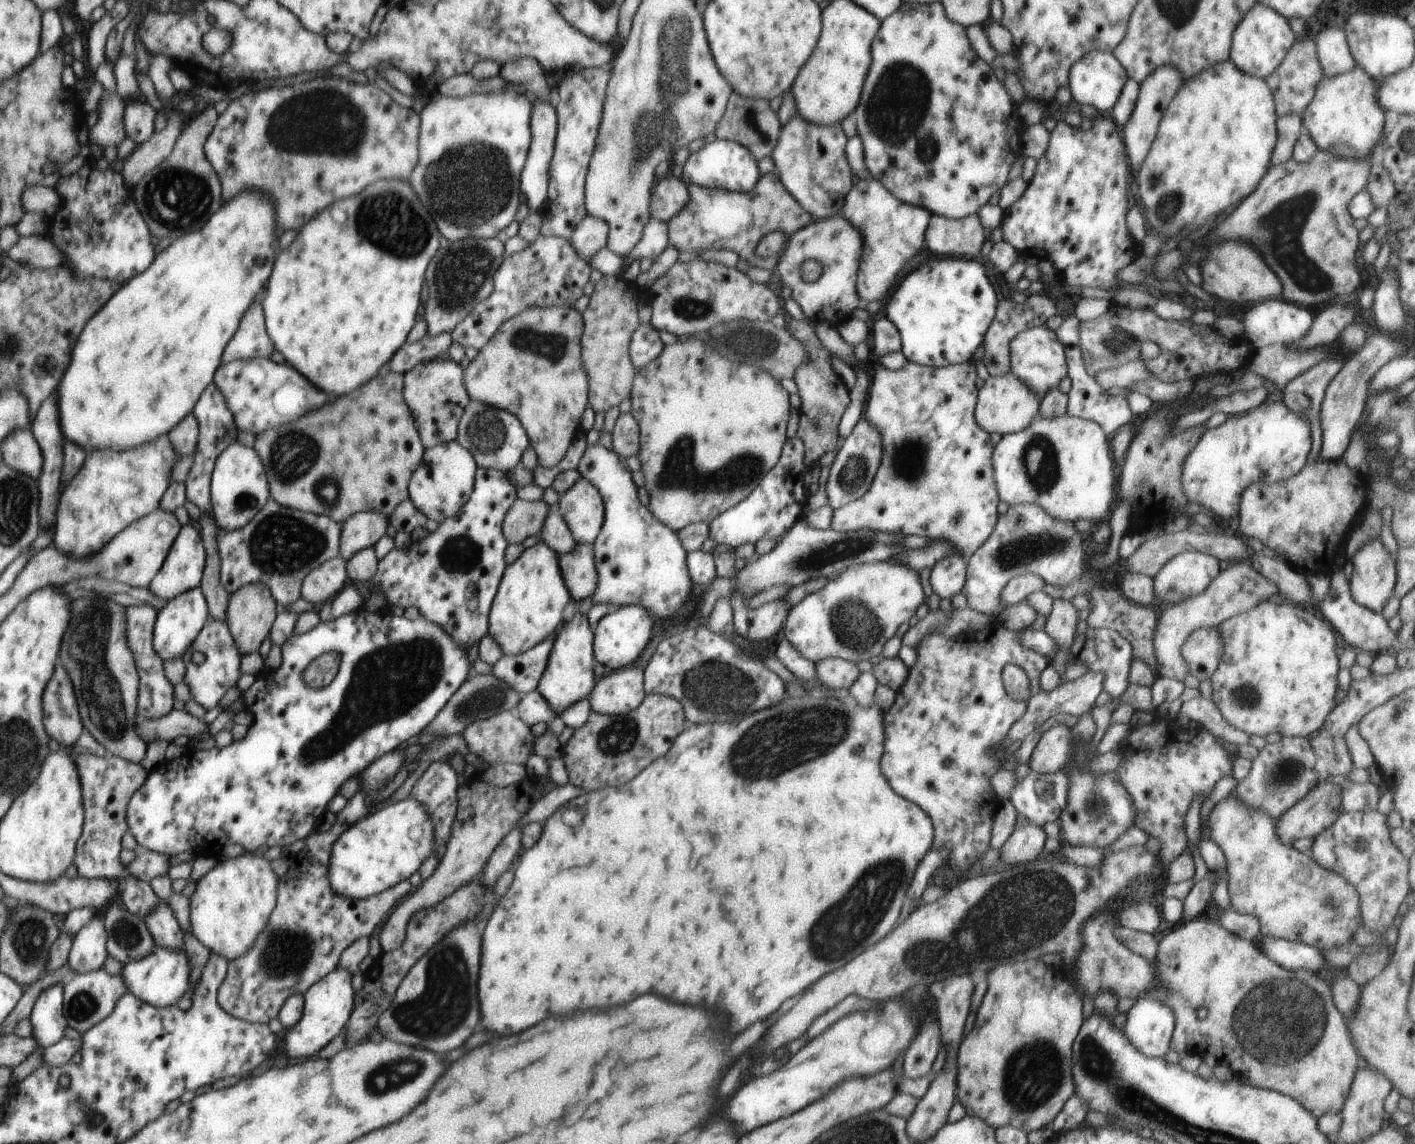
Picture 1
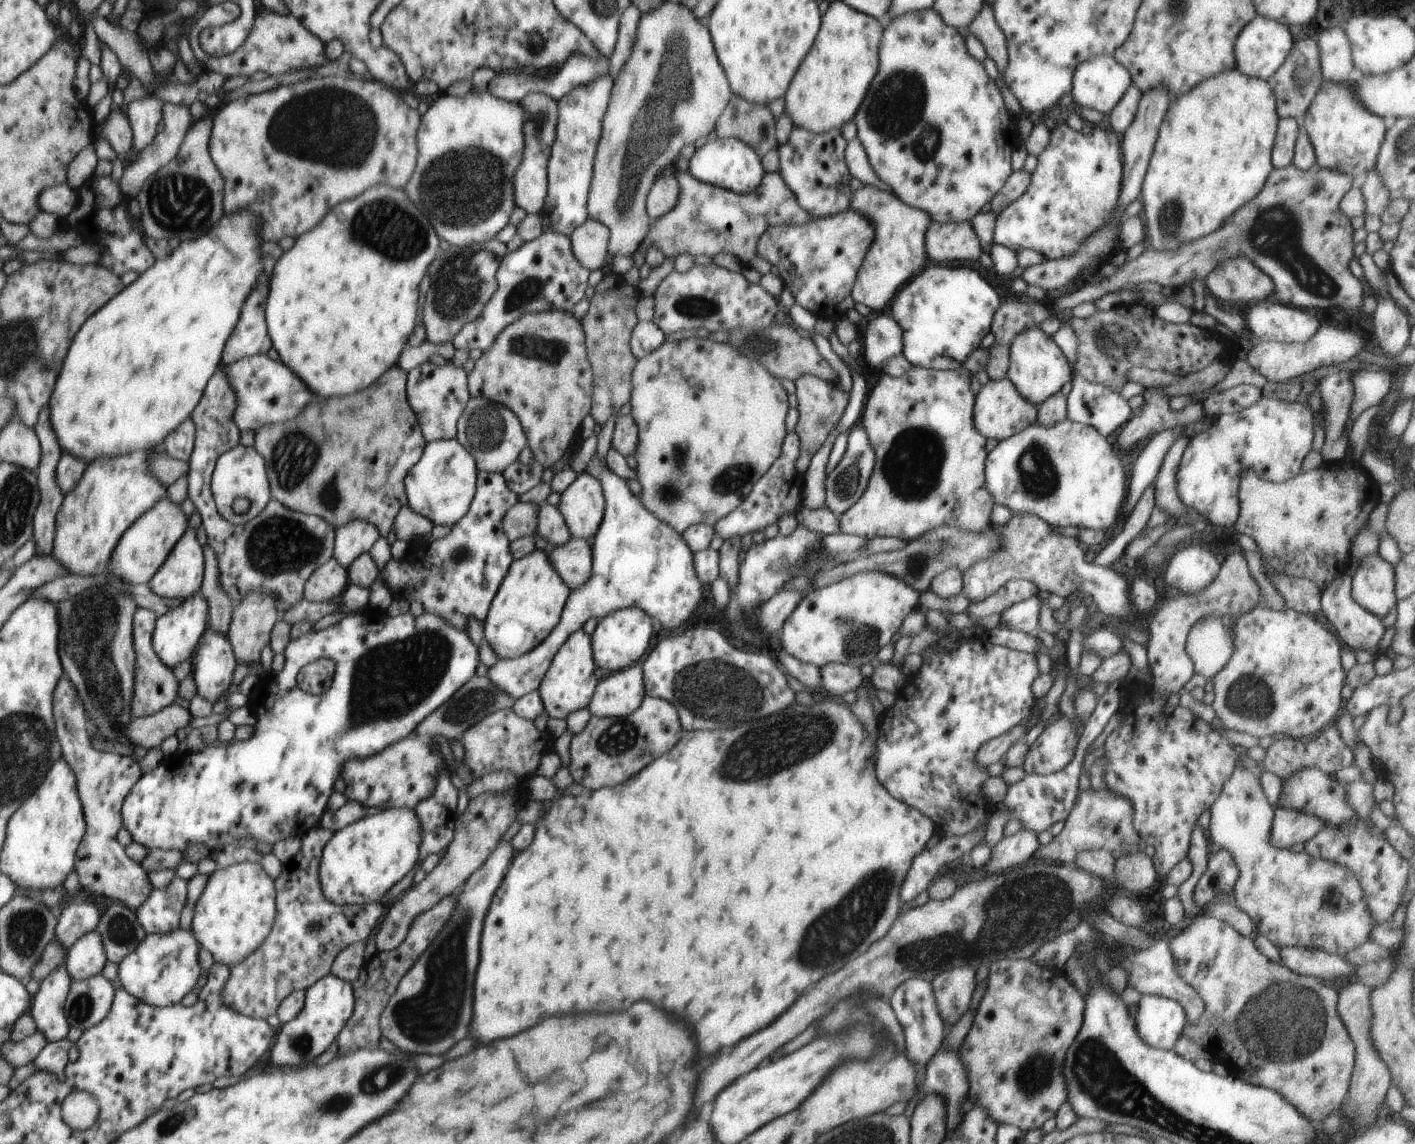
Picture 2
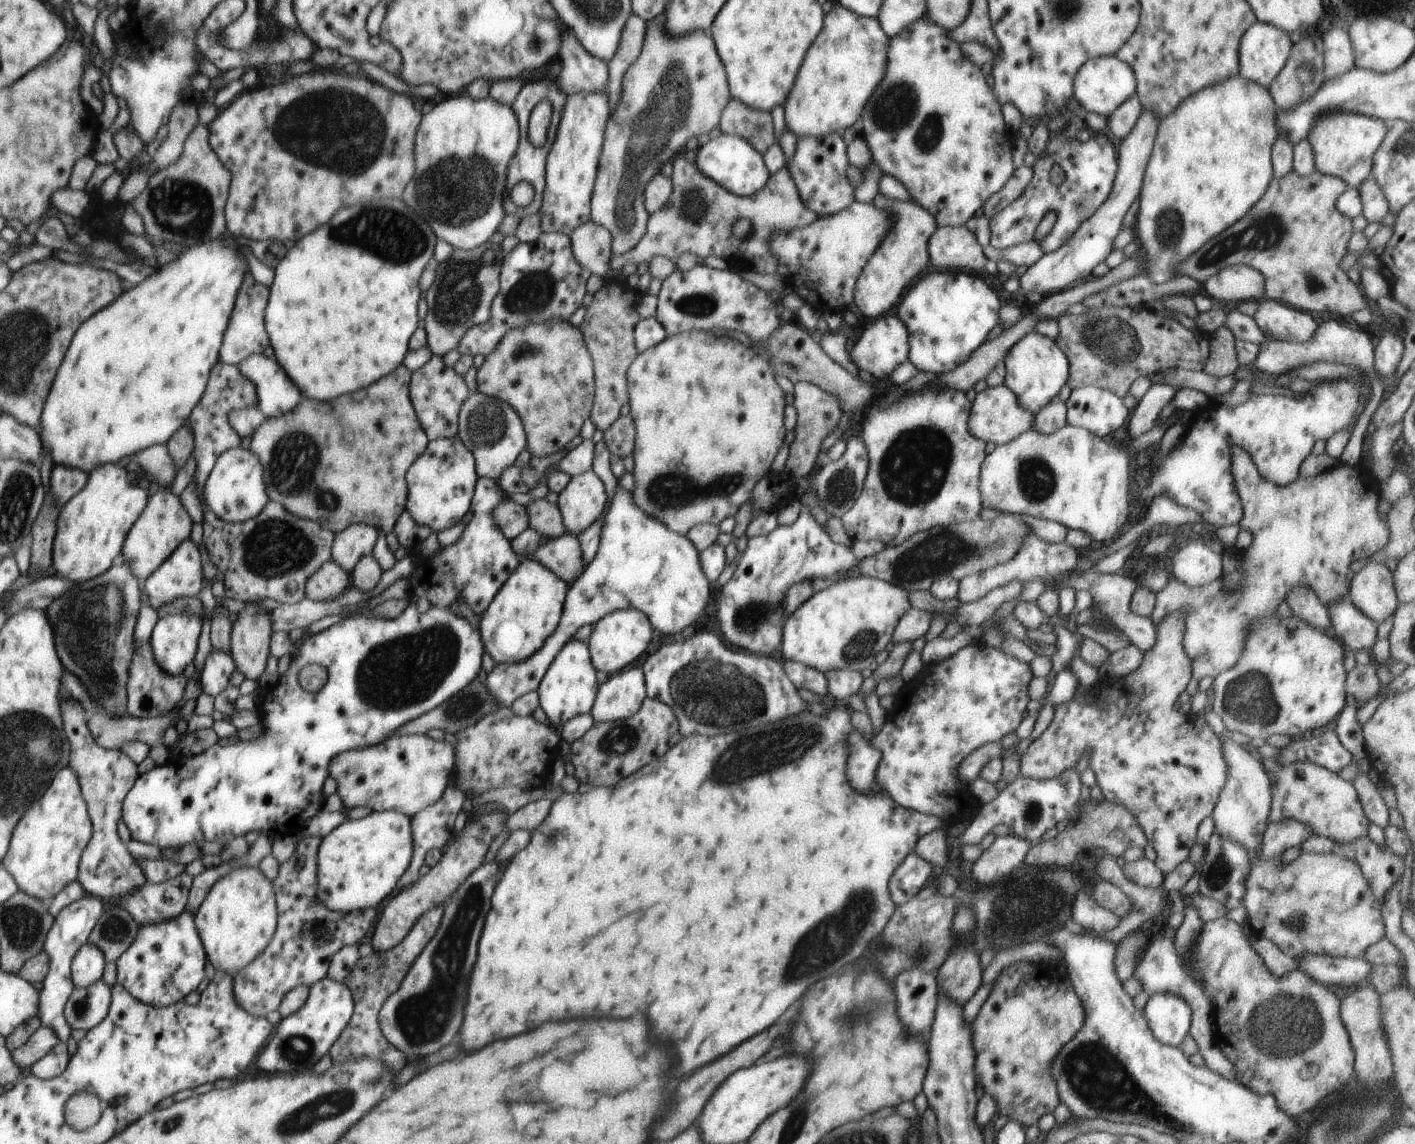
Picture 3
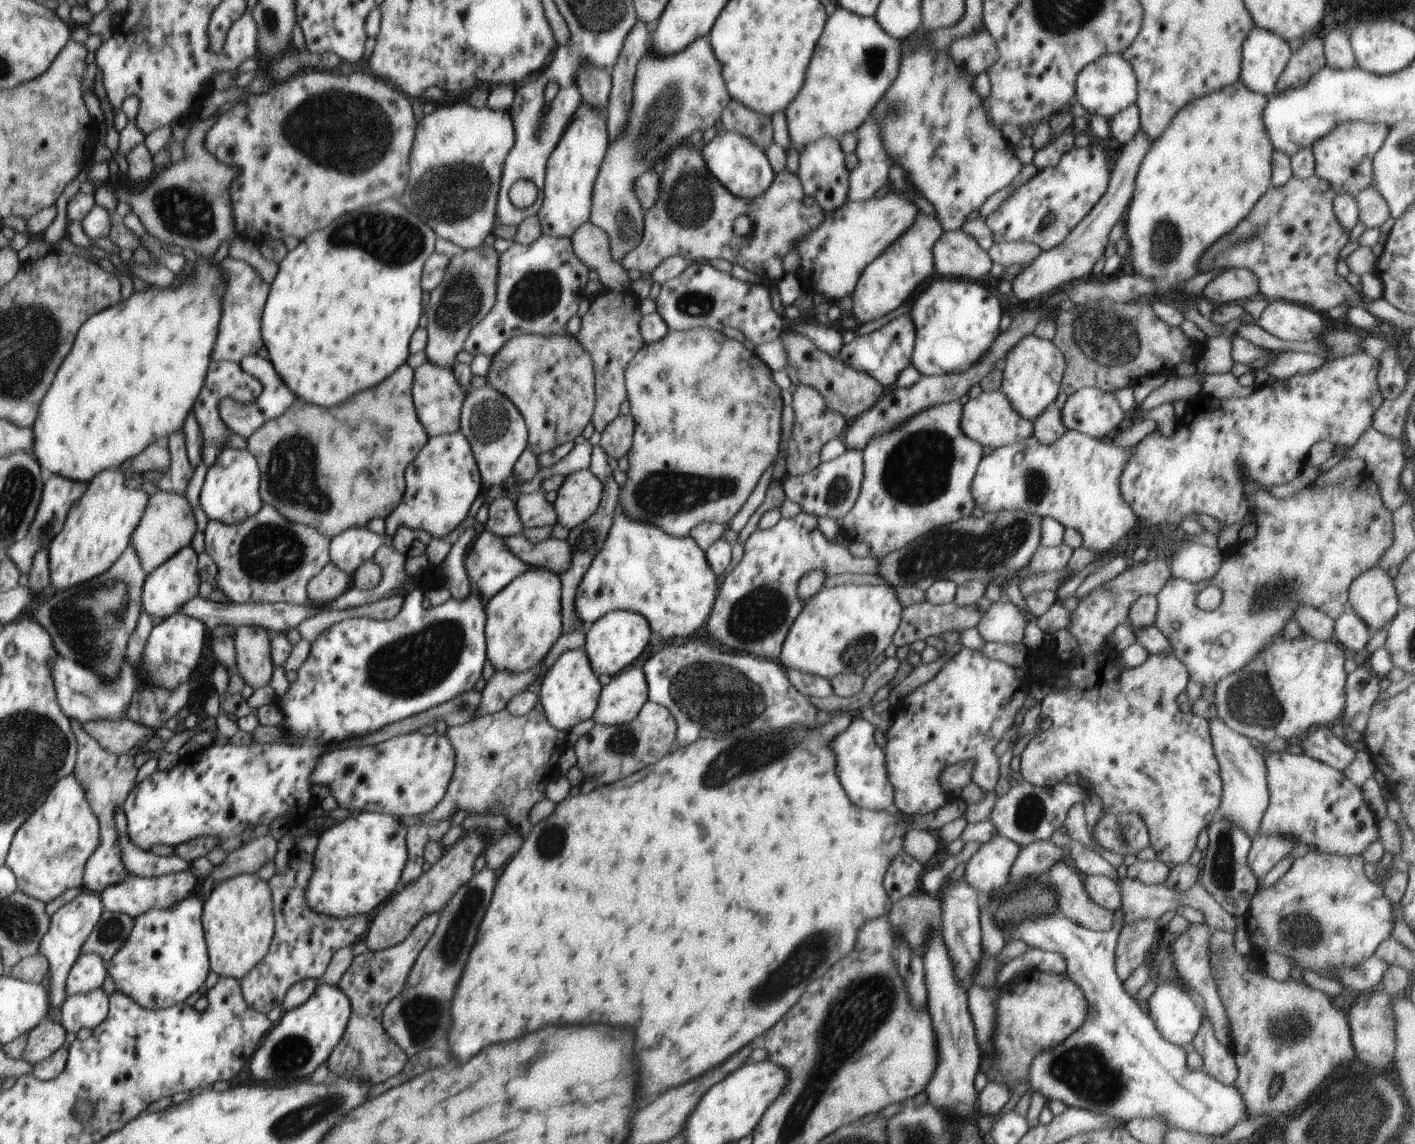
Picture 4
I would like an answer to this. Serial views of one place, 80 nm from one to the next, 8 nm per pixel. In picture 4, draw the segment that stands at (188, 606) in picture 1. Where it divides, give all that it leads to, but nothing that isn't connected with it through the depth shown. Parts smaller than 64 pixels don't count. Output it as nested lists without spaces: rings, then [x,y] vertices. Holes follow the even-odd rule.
[[[176,613],[174,616],[157,621],[150,638],[147,640],[143,662],[138,667],[131,667],[127,663],[125,656],[125,662],[119,669],[119,676],[115,681],[104,681],[101,675],[97,675],[95,672],[80,666],[80,664],[72,659],[60,657],[57,654],[57,657],[51,662],[50,666],[59,704],[69,718],[78,719],[82,724],[86,721],[100,719],[121,719],[126,717],[127,708],[131,703],[131,696],[142,687],[150,685],[151,687],[173,689],[179,687],[180,683],[188,681],[192,670],[198,666],[198,660],[202,658],[202,650],[204,650],[203,621],[196,619],[196,617]]]

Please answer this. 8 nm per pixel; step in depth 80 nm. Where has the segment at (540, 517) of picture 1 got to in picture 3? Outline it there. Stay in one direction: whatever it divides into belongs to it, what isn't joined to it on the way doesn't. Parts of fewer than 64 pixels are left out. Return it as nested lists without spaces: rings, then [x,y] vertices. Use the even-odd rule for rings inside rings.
[[[504,501],[497,505],[493,517],[496,526],[509,541],[529,527],[527,508],[514,501]]]

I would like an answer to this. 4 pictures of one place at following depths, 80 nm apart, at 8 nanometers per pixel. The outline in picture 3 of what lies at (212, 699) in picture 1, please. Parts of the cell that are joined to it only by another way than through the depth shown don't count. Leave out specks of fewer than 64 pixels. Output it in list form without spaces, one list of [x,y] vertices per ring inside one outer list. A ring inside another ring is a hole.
[[[213,648],[206,657],[198,680],[202,693],[213,697],[220,694],[228,686],[230,674],[237,667],[234,666],[234,663],[234,659],[228,651]]]

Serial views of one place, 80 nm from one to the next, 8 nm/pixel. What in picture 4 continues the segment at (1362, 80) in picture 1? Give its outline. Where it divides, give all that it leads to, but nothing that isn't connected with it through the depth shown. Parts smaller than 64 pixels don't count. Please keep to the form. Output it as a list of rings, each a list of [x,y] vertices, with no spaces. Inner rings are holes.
[[[1348,121],[1337,124],[1325,137],[1311,146],[1315,158],[1315,174],[1327,180],[1335,193],[1350,193],[1354,198],[1373,182],[1373,158],[1389,135],[1386,123]]]

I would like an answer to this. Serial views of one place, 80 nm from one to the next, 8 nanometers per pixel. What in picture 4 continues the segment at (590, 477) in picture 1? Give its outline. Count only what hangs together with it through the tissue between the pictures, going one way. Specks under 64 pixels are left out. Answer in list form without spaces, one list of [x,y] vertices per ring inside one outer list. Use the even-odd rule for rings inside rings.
[[[618,509],[602,548],[599,550],[596,558],[591,562],[588,570],[584,573],[578,588],[576,589],[575,599],[573,600],[573,612],[575,613],[575,616],[583,622],[584,628],[612,611],[639,612],[649,622],[652,632],[658,632],[658,634],[664,636],[664,638],[690,638],[692,632],[696,632],[696,630],[698,630],[698,628],[700,628],[700,626],[702,626],[711,615],[710,612],[713,609],[717,597],[716,591],[719,590],[716,587],[716,579],[717,576],[712,572],[710,565],[706,560],[705,552],[696,544],[696,541],[690,535],[682,538],[672,536],[663,528],[653,524],[646,524],[641,520],[628,517],[626,513],[622,513],[622,510]],[[538,663],[537,668],[519,673],[495,671],[482,691],[481,703],[475,718],[506,709],[513,696],[523,693],[530,684],[536,682],[543,663]]]

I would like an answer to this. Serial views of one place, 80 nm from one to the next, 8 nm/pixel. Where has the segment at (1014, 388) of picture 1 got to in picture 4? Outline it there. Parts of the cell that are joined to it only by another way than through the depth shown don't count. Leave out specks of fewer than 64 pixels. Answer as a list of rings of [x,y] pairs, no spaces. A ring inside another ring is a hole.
[[[1000,390],[994,392],[982,391],[976,397],[971,398],[963,406],[963,418],[961,429],[972,440],[977,440],[982,446],[995,448],[1011,445],[1033,434],[1033,421],[1025,419],[1012,406],[1011,400]]]

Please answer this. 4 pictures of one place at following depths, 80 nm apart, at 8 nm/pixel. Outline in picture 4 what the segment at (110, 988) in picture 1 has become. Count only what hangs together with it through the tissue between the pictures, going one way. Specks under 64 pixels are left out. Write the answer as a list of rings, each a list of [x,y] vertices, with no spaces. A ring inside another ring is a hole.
[[[103,987],[84,994],[70,995],[60,1009],[60,1022],[66,1032],[96,1028],[106,1020],[109,996]]]

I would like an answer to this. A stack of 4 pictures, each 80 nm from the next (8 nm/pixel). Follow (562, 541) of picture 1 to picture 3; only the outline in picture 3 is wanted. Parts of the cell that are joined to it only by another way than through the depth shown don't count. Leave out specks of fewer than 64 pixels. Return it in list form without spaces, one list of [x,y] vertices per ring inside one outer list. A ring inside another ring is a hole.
[[[542,499],[530,503],[526,508],[529,527],[544,536],[545,539],[555,539],[568,532],[558,505]]]

